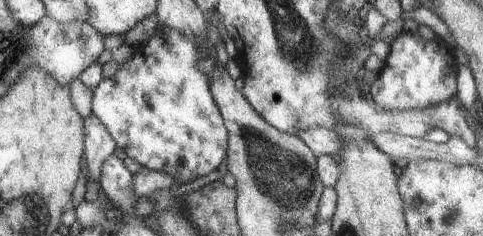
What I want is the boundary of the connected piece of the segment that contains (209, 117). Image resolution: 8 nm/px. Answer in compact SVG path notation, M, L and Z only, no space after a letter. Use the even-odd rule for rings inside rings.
M162 26L160 35L155 33L145 44L134 47L130 61L118 64L114 75L101 78L92 91L91 113L102 122L115 145L142 167L169 173L183 189L190 188L196 177L216 169L227 154L223 119L210 93L208 76L197 67L197 59L213 51L216 39L221 40L218 31L209 26L200 40Z

